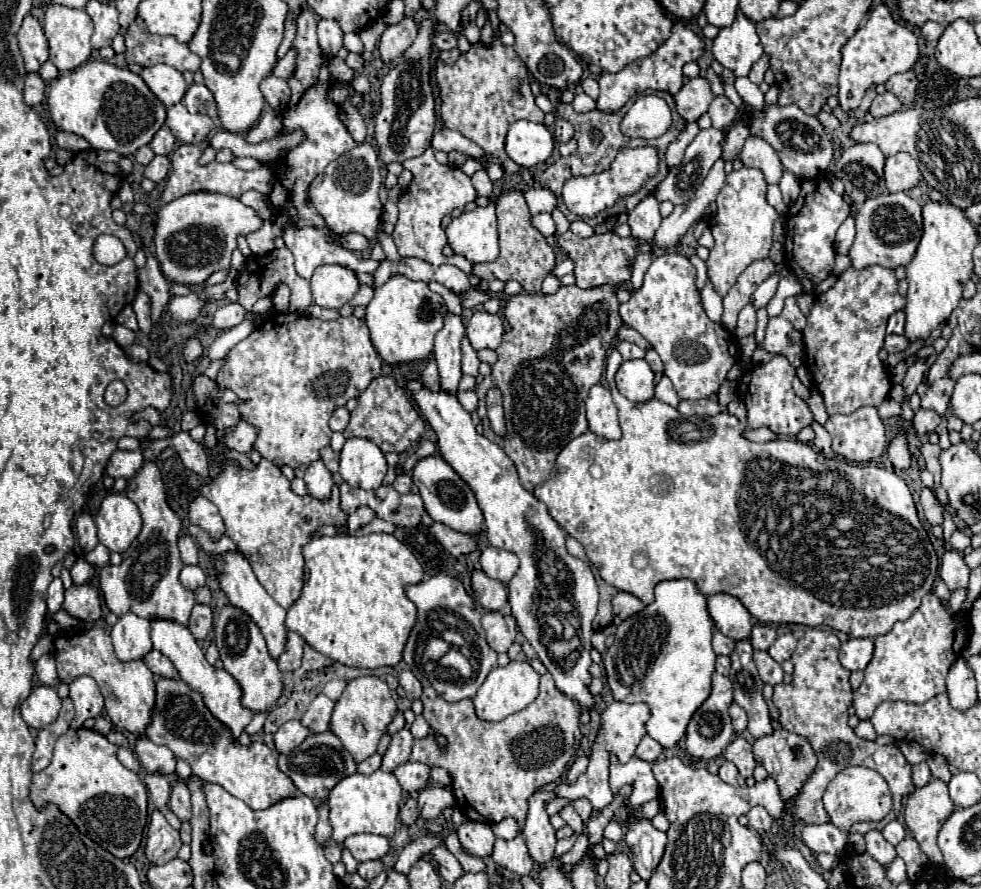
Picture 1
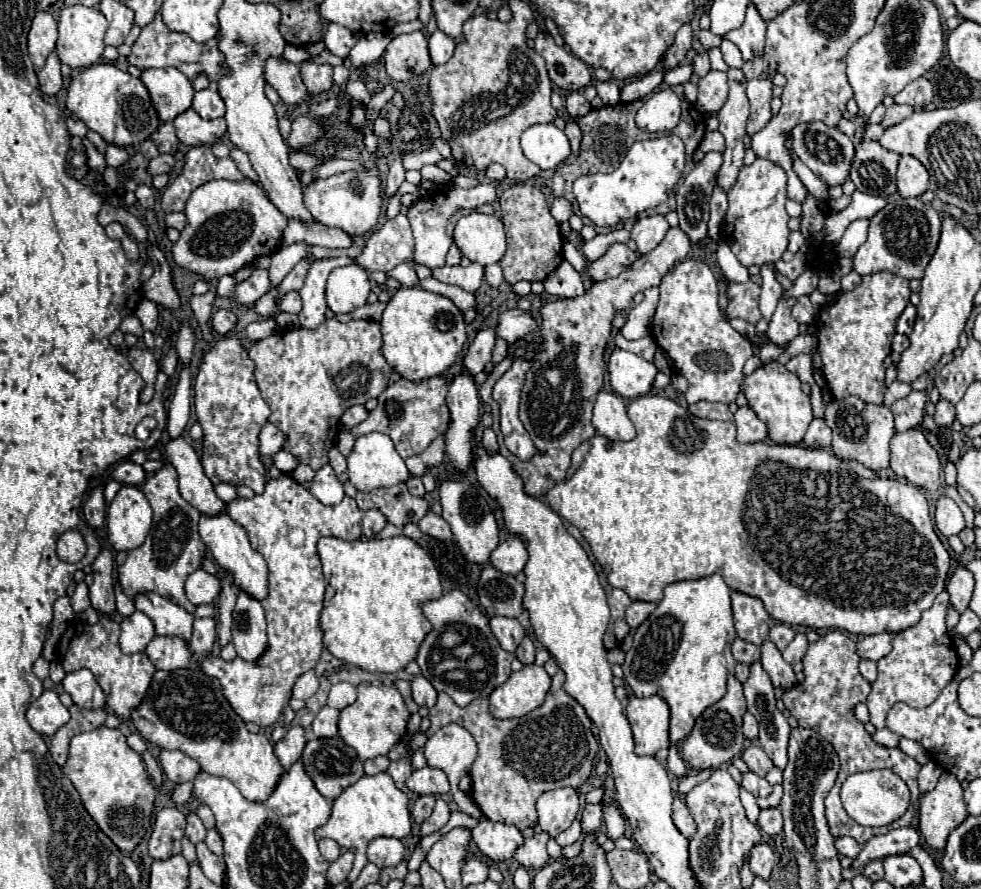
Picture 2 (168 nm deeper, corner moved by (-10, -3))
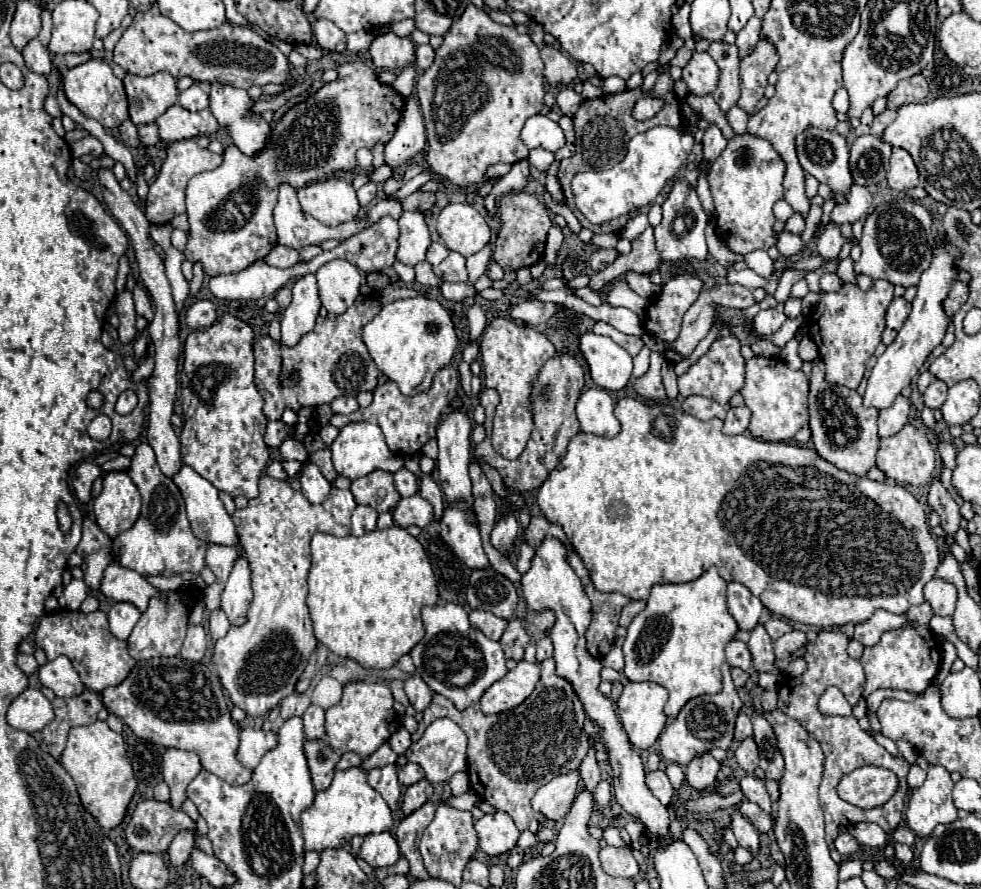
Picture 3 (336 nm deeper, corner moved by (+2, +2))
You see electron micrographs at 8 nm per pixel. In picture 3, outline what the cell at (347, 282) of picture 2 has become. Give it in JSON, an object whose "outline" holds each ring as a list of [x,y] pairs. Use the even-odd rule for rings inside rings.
{"outline":[[[331,260],[317,270],[319,298],[329,314],[343,314],[359,296],[361,274],[347,260]]]}

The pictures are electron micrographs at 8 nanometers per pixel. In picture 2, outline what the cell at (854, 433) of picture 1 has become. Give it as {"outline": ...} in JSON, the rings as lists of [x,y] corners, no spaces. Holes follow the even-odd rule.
{"outline":[[[859,397],[831,399],[825,407],[825,423],[833,431],[831,449],[839,459],[859,461],[867,469],[885,471],[889,467],[889,439],[895,433],[893,413],[883,405],[871,405]]]}

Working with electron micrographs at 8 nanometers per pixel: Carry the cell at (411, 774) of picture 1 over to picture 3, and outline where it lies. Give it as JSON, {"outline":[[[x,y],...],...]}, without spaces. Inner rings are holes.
{"outline":[[[407,764],[407,766],[403,766],[403,768],[399,768],[399,782],[403,784],[403,786],[411,786],[411,784],[415,784],[415,782],[419,782],[421,778],[425,778],[425,772],[421,770],[421,766],[417,766],[417,764]]]}

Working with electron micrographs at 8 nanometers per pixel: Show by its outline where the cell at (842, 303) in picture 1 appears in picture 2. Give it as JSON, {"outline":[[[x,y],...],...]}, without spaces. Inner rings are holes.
{"outline":[[[873,273],[863,277],[863,283],[853,289],[843,293],[835,303],[823,307],[817,315],[817,339],[819,339],[819,353],[823,359],[823,373],[827,379],[827,385],[831,389],[831,395],[835,399],[843,399],[845,395],[857,395],[865,403],[883,403],[883,393],[885,393],[885,367],[883,359],[891,353],[891,339],[895,335],[895,323],[901,311],[909,303],[909,281],[897,275],[889,273]]]}

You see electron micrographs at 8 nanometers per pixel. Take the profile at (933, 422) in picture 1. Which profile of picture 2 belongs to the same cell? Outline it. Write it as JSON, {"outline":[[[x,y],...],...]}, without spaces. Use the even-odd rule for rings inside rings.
{"outline":[[[939,399],[933,419],[939,423],[939,427],[949,427],[955,421],[955,407],[947,399]]]}

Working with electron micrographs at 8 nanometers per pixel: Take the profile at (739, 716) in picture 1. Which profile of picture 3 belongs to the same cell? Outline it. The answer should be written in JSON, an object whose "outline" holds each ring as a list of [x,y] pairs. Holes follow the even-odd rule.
{"outline":[[[741,710],[739,716],[737,716],[737,726],[735,726],[735,740],[745,740],[753,734],[753,726],[751,726],[751,720],[749,716]]]}

